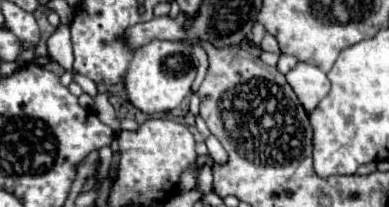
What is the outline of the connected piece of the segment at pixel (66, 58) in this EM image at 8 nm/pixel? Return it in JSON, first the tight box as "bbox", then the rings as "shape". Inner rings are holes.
{"bbox":[47,24,73,70],"shape":[[[59,24],[57,30],[51,34],[51,38],[47,40],[47,50],[51,60],[55,60],[61,68],[71,70],[71,62],[73,62],[73,50],[71,50],[71,36],[69,36],[69,26]]]}

